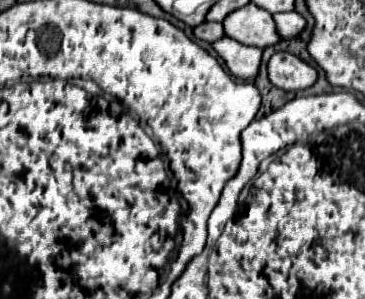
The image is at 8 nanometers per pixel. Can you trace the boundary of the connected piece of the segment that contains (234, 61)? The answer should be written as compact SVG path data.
M219 38L213 44L215 52L225 60L229 72L241 80L253 80L259 74L259 64L261 64L261 50L253 46L239 44L233 38Z

